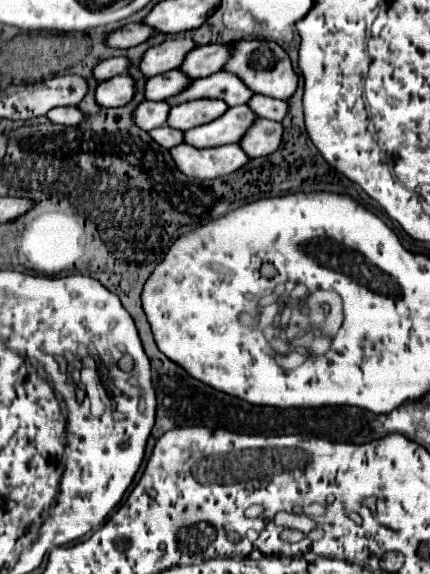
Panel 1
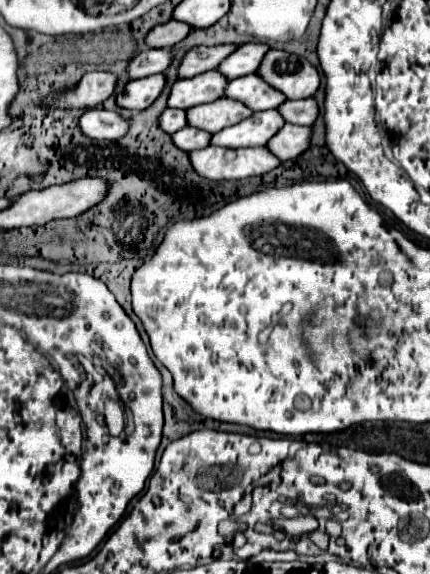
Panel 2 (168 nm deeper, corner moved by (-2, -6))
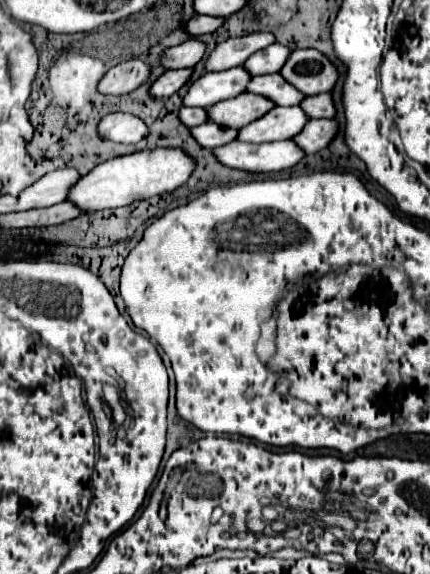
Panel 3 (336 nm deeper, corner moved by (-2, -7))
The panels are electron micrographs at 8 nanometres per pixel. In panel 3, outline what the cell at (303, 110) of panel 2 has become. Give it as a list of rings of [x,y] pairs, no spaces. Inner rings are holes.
[[[319,93],[319,95],[313,95],[313,97],[305,97],[301,101],[301,107],[311,119],[321,119],[321,117],[333,119],[335,113],[337,113],[331,93]]]

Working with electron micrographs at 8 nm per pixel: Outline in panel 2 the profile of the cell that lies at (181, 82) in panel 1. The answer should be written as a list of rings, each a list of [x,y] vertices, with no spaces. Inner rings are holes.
[[[203,72],[199,76],[193,78],[185,78],[185,80],[177,80],[171,86],[171,94],[167,98],[167,106],[169,108],[191,108],[197,104],[205,104],[205,102],[213,102],[217,98],[223,96],[227,80],[217,72]]]

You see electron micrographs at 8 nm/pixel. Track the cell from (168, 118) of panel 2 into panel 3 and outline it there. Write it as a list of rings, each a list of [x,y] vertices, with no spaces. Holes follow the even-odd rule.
[[[181,107],[179,117],[187,127],[197,127],[197,125],[209,121],[207,119],[207,109],[203,109],[203,107]]]

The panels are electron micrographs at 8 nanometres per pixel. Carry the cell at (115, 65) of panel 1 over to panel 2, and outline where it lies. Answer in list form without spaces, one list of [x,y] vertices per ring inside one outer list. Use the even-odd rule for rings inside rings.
[[[153,48],[153,50],[145,50],[141,54],[137,54],[135,58],[129,60],[127,66],[127,74],[129,78],[145,78],[151,74],[159,74],[165,72],[169,62],[171,62],[171,50],[167,48]]]

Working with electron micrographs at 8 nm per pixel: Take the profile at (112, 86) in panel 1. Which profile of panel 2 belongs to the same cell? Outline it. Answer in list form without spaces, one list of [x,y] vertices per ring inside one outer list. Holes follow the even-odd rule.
[[[153,74],[147,78],[127,82],[125,90],[117,94],[117,106],[127,110],[145,110],[163,90],[165,74]]]

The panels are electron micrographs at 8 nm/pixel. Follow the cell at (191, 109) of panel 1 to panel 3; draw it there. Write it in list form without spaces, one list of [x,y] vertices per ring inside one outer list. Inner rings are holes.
[[[241,93],[239,97],[227,99],[217,103],[209,109],[209,119],[223,125],[223,127],[235,127],[241,129],[249,125],[251,121],[259,119],[261,115],[269,113],[275,107],[275,103],[263,95],[257,93]]]

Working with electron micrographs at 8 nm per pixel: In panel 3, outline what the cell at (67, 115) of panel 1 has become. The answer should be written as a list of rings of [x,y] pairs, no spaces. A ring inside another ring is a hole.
[[[109,113],[101,119],[99,133],[115,143],[139,143],[149,135],[149,127],[129,113]]]

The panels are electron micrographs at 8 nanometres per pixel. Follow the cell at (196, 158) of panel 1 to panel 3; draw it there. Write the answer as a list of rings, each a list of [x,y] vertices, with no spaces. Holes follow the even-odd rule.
[[[293,139],[273,141],[273,143],[233,141],[229,145],[215,149],[213,153],[227,167],[255,171],[255,173],[281,171],[297,165],[305,157],[303,149]]]

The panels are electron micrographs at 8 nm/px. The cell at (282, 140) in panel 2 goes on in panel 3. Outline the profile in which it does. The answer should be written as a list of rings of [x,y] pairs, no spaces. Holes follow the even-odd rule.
[[[311,119],[311,123],[305,125],[295,141],[305,153],[317,153],[335,139],[337,129],[339,125],[335,119]]]

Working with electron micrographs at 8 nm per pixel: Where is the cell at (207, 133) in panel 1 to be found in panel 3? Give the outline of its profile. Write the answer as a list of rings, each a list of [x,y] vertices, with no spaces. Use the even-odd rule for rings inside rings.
[[[299,105],[295,107],[275,107],[261,119],[249,123],[239,131],[239,141],[263,143],[263,141],[281,141],[291,139],[303,131],[309,117],[301,111]]]

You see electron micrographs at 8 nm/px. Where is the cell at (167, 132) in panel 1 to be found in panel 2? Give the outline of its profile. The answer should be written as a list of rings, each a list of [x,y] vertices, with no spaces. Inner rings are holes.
[[[185,126],[183,130],[175,132],[173,136],[173,144],[183,150],[183,152],[191,152],[191,150],[199,150],[199,148],[205,148],[209,144],[209,138],[211,134],[209,132],[203,132],[203,130],[195,130],[191,126]]]

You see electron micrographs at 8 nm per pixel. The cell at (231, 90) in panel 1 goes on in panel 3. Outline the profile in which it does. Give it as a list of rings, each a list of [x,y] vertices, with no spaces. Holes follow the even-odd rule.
[[[279,73],[275,75],[259,75],[259,77],[253,77],[247,91],[253,91],[253,93],[259,93],[267,99],[275,99],[277,105],[299,105],[301,99],[305,97],[299,89],[291,87],[291,83],[287,83]]]

